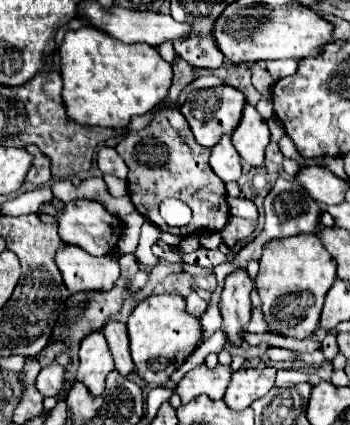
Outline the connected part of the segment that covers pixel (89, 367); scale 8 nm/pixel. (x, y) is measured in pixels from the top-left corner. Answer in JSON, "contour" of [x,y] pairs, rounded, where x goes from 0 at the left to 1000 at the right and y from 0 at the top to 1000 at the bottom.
{"contour":[[[263,781],[229,805],[229,866],[217,894],[234,899],[269,932],[286,932],[309,875],[326,871],[326,847],[291,781]]]}

